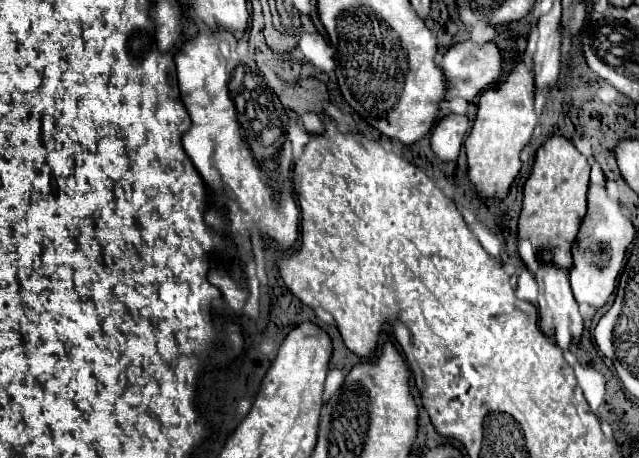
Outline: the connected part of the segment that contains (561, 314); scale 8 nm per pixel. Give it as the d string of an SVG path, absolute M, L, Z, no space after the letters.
M547 264L539 266L535 278L539 284L541 330L553 340L559 330L565 330L569 332L571 342L579 346L583 336L583 318L569 286L569 274Z

